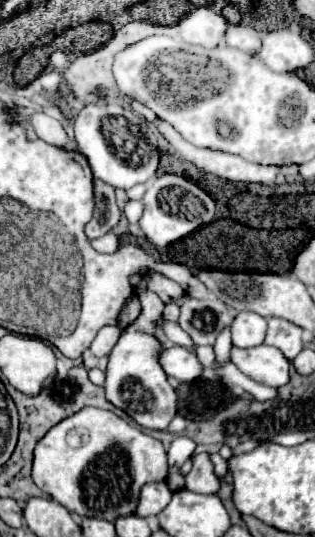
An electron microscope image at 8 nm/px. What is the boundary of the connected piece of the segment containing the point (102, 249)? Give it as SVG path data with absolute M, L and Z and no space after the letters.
M105 233L103 237L91 241L93 249L99 251L99 253L117 253L119 251L119 237L115 233Z

